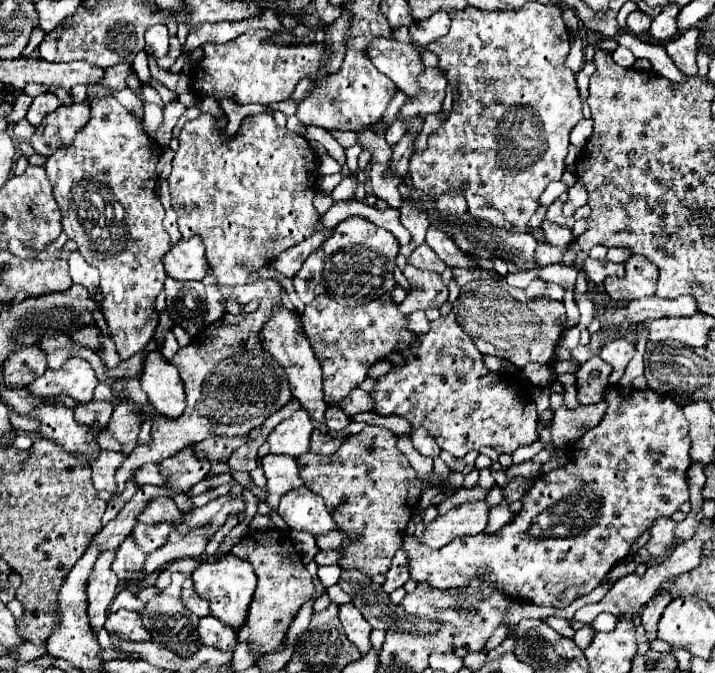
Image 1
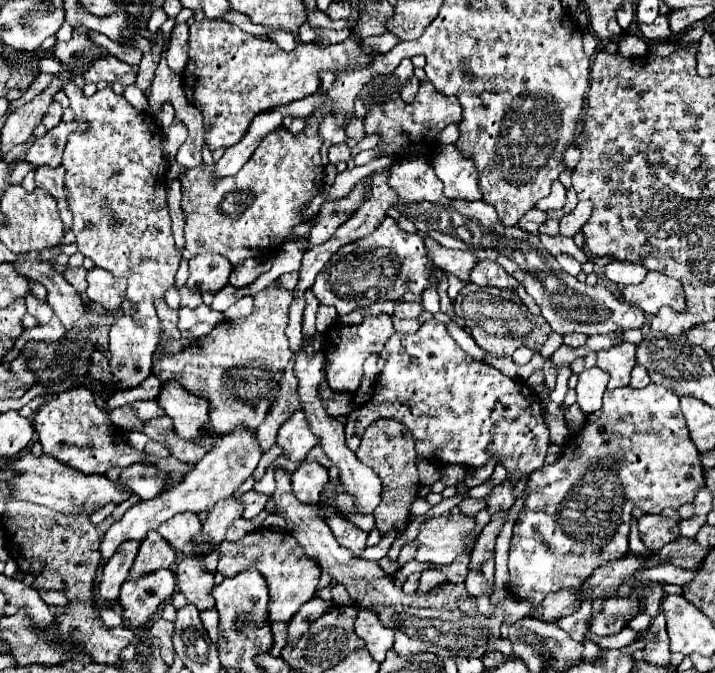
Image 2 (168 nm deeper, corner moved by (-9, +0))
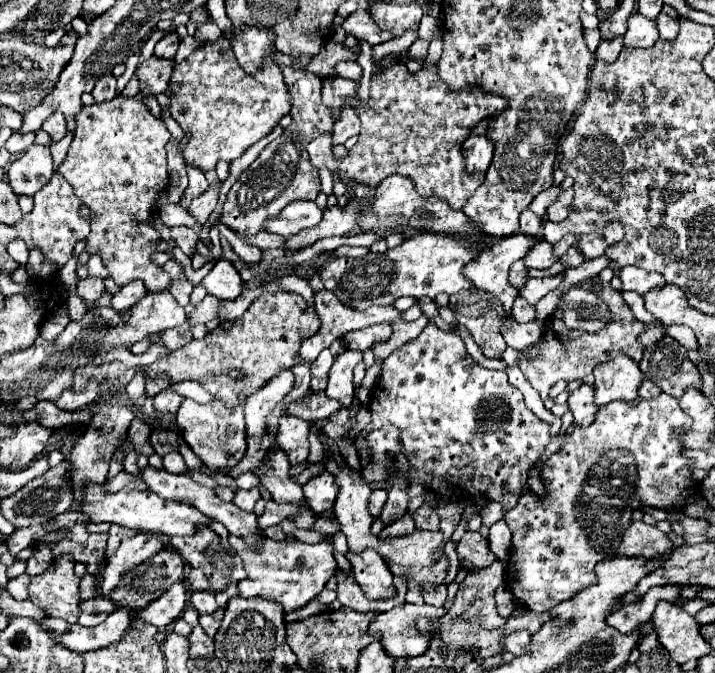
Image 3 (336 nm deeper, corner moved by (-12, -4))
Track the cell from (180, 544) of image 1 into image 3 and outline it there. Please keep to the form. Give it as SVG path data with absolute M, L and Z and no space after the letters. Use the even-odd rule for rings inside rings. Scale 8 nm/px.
M254 487L254 489L248 489L248 491L238 489L236 495L234 495L234 501L232 501L232 503L234 503L236 507L240 507L240 509L252 513L252 511L254 511L254 505L256 505L258 499L260 499L260 491L258 491L256 487Z

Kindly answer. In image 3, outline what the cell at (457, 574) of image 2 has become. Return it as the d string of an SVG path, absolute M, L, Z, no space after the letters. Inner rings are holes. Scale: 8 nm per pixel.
M466 531L457 544L456 552L462 565L474 569L488 567L490 563L496 561L496 557L488 547L488 541L478 531Z

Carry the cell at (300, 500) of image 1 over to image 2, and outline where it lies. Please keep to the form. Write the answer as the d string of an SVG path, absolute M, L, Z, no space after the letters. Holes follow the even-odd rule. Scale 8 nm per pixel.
M333 515L329 519L325 519L327 525L331 527L335 539L339 545L343 545L345 549L349 549L353 553L353 557L361 557L363 549L367 547L367 537L365 537L365 531L361 531L359 527L355 527L353 523L345 521L341 515Z

